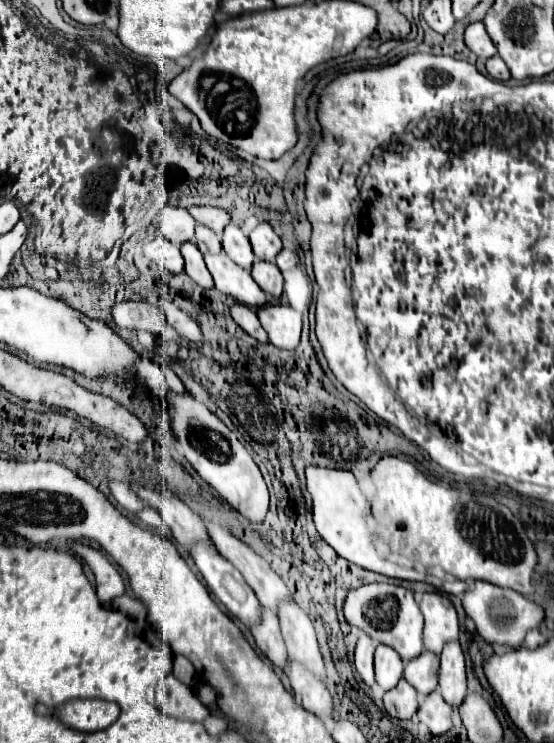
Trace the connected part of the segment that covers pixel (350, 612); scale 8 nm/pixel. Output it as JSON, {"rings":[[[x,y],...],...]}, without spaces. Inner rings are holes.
{"rings":[[[364,584],[348,590],[342,606],[344,618],[350,626],[364,630],[374,642],[394,648],[404,662],[420,656],[422,646],[422,612],[414,600],[412,590],[398,584]]]}

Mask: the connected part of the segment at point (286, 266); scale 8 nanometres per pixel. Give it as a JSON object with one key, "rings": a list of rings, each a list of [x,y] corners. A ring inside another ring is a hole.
{"rings":[[[284,248],[284,250],[278,254],[276,264],[278,264],[278,268],[280,268],[282,272],[286,272],[286,270],[290,270],[290,268],[294,268],[294,266],[298,264],[298,256],[296,256],[296,252],[294,252],[294,250]]]}

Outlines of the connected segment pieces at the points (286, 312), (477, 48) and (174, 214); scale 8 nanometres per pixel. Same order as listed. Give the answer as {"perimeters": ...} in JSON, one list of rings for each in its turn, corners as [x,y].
{"perimeters":[[[[268,304],[258,310],[258,318],[270,336],[270,344],[294,350],[300,342],[302,314],[284,304]]],[[[474,22],[466,28],[464,32],[464,44],[480,58],[480,60],[488,60],[490,56],[496,54],[496,46],[492,44],[486,28],[482,22]]],[[[164,206],[160,216],[158,216],[160,232],[172,240],[172,242],[188,242],[194,236],[194,226],[196,220],[188,214],[186,208],[180,206]]]]}

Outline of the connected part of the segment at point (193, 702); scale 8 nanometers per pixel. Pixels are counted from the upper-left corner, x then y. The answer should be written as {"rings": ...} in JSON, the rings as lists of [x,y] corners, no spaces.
{"rings":[[[174,676],[164,678],[156,686],[156,708],[164,716],[192,722],[204,722],[204,718],[210,714],[194,690],[180,680],[174,680]]]}

